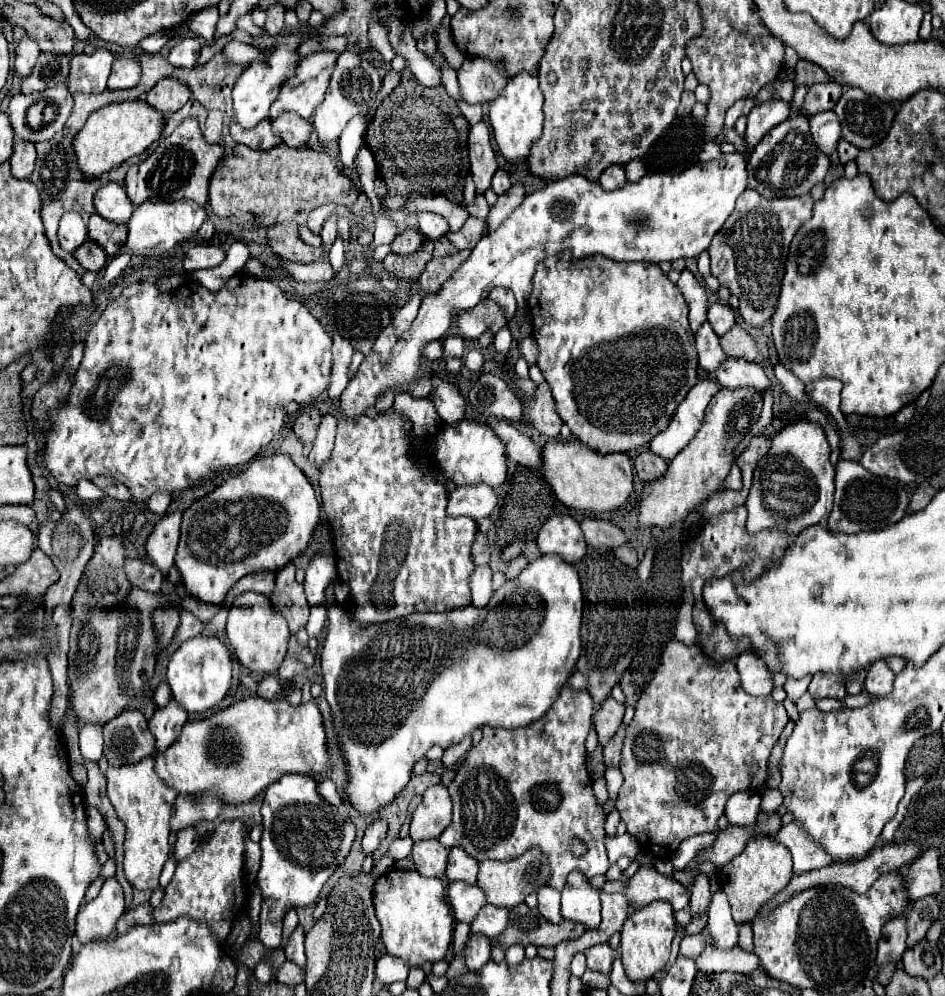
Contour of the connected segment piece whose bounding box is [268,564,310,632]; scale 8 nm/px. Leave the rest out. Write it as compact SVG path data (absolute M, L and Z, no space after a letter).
M294 564L284 566L284 570L280 570L276 574L274 592L268 596L272 608L286 618L290 632L296 632L298 628L306 626L308 614L310 614L310 606L306 602L304 588L302 588L302 584L298 584L294 580L294 570L296 570Z

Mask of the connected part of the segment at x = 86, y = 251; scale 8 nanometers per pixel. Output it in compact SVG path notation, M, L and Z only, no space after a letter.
M86 240L78 250L74 250L72 256L80 262L82 268L92 270L92 272L100 272L106 266L106 260L108 260L106 252L92 240Z

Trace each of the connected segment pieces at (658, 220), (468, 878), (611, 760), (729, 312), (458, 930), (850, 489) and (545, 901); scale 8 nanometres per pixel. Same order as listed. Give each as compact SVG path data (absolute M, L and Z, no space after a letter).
M740 152L734 154L722 154L716 160L710 162L698 162L692 168L680 172L680 174L646 174L640 182L628 182L620 190L606 192L598 182L586 180L582 176L570 176L562 180L548 182L544 188L532 192L524 198L524 202L506 218L504 226L498 226L496 230L484 234L478 244L474 246L472 254L466 258L466 262L432 294L426 294L420 306L418 316L410 324L410 330L402 334L402 338L392 348L392 354L388 360L382 360L380 354L374 350L368 352L356 372L356 376L350 380L346 390L340 396L340 410L346 418L360 418L366 414L368 408L372 408L378 400L378 396L386 390L394 390L398 386L406 386L418 380L418 370L424 360L424 346L428 342L440 340L446 336L450 326L456 320L456 314L460 310L470 310L480 302L480 298L486 298L486 294L494 286L510 288L516 296L518 308L526 308L528 294L532 290L532 276L536 270L536 264L542 262L548 256L556 256L564 250L570 250L574 258L582 260L590 254L602 254L618 262L672 262L678 258L698 258L704 250L708 250L712 236L724 226L724 220L732 214L734 204L738 196L746 190L748 172L746 172L746 158Z
M450 848L448 866L446 866L446 878L452 880L464 880L468 884L476 884L478 878L478 862L468 856L464 850Z
M620 726L618 732L614 734L614 738L608 742L608 746L604 746L604 764L606 764L606 768L608 768L608 766L618 766L624 734L626 734L626 728Z
M714 302L708 310L708 322L712 324L714 332L718 336L722 336L724 332L728 332L734 324L736 324L736 318L734 318L734 310L728 306L728 304L722 304L722 302Z
M457 922L453 931L453 951L455 956L460 956L470 933L470 925Z
M840 460L836 464L836 494L834 494L834 508L828 518L828 528L832 532L856 534L862 530L880 530L900 522L908 512L910 492L906 486L892 478L876 476L864 470L858 462Z
M550 886L540 888L538 890L538 910L548 922L558 924L562 920L562 916L560 916L560 892L552 890Z

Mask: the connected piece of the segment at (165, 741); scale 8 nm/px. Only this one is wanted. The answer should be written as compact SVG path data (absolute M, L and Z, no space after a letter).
M174 698L168 702L168 706L158 708L154 712L154 716L148 720L148 728L154 734L158 752L164 752L170 744L176 742L184 722L186 722L186 710L180 710Z

